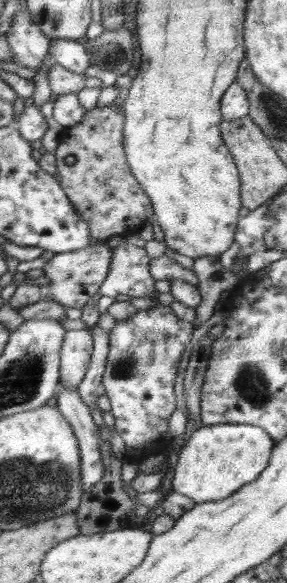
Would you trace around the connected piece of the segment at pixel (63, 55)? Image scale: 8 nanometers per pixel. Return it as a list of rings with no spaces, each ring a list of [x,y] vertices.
[[[56,39],[51,48],[51,56],[62,66],[84,75],[91,64],[91,54],[83,40]]]

